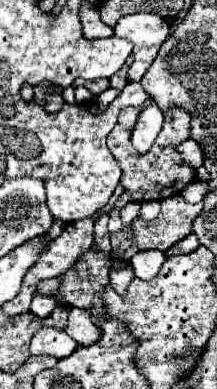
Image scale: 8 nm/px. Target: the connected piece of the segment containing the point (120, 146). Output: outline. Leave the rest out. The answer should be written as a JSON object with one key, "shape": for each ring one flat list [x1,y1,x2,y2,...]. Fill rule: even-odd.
{"shape":[[179,107,169,109,165,113,163,129,161,129,155,145,151,147,151,151,147,155,139,155,131,147,131,141,129,141,131,129,133,129,133,125,137,121,137,115,139,115,139,109,125,109,119,115,117,125,113,127,113,131,107,137,107,147,117,157,117,163,119,163,119,167,123,171,121,185,125,187,125,191,129,191,133,195,141,195,143,199,157,199,157,201,181,193,185,189,185,185,195,179,195,169,187,167,181,161,181,155,175,149,177,143,189,139,189,119,191,119,191,115,187,111,183,111,183,109,179,109]]}

